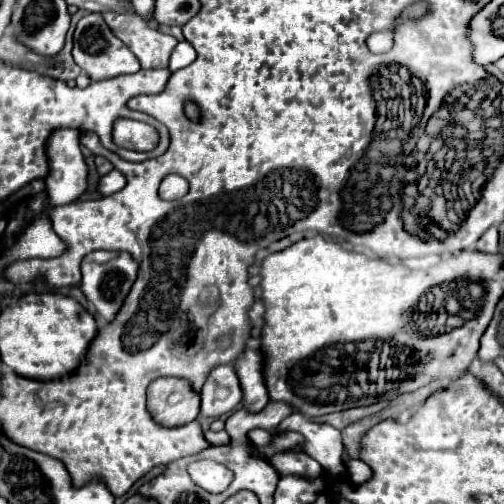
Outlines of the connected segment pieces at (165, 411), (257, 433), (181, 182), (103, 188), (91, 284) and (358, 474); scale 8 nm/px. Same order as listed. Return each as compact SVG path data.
M160 377L148 387L148 411L156 423L166 427L180 427L196 419L200 402L200 395L192 391L186 379Z
M254 429L248 433L250 441L256 445L256 447L266 447L272 443L272 433L270 431L264 431L264 429Z
M168 175L160 185L160 197L166 201L182 199L188 193L188 181L180 175Z
M114 168L114 171L110 171L108 175L104 175L104 177L100 179L98 191L100 191L102 195L112 195L112 193L120 191L124 185L126 185L126 177L124 177L118 169Z
M94 251L94 253L86 255L82 261L82 285L80 285L80 289L82 289L84 297L96 307L96 311L106 321L114 321L126 295L132 289L132 283L136 281L136 273L138 273L138 263L128 253Z
M350 459L346 467L348 467L346 479L348 479L352 485L362 485L362 483L366 483L366 481L372 479L370 467L368 467L364 461L360 461L360 459Z

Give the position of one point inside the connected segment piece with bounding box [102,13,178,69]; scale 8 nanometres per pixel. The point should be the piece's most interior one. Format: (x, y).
(153, 49)

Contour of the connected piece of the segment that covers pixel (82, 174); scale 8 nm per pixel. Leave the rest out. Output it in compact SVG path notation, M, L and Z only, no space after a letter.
M54 131L50 137L50 175L46 185L52 205L74 203L88 189L88 165L80 153L80 133Z

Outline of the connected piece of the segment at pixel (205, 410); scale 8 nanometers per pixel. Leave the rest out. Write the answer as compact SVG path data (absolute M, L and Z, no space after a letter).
M234 365L214 367L202 387L202 415L220 417L242 401L242 387Z

